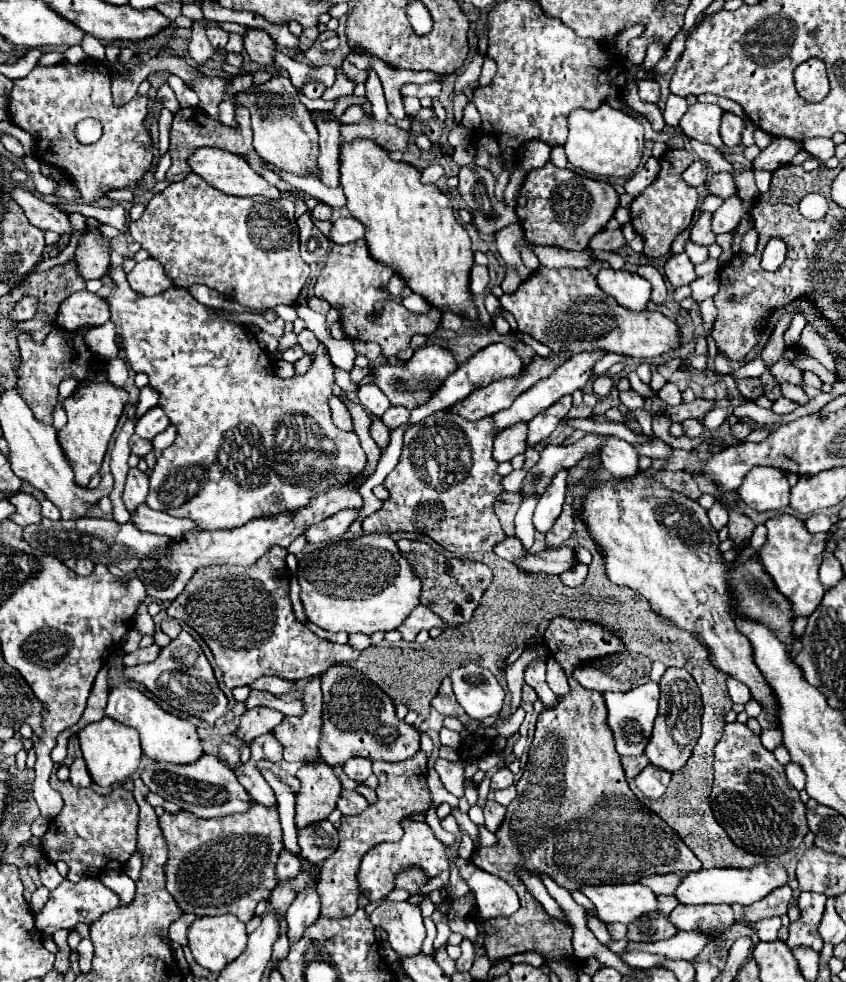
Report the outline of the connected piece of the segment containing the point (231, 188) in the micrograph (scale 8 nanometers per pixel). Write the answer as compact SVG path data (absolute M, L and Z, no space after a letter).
M199 147L189 159L187 159L189 167L193 173L197 173L205 183L209 183L211 187L227 193L227 195L237 195L237 197L251 197L251 195L265 195L269 199L279 199L279 191L277 187L269 185L261 175L257 175L249 163L235 153L217 149L217 147Z

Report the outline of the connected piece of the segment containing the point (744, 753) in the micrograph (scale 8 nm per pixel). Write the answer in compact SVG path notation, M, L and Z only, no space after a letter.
M727 723L723 729L723 735L719 743L715 745L715 781L711 789L711 809L717 819L717 823L727 831L727 835L733 839L735 845L743 847L745 851L751 851L755 855L781 855L785 851L793 851L801 845L807 827L805 817L805 805L799 799L799 791L795 791L785 777L785 767L775 759L771 751L767 751L761 745L761 739L743 723Z

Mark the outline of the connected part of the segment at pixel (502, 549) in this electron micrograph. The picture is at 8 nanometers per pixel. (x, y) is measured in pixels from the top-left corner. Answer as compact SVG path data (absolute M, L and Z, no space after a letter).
M505 537L501 543L497 543L495 547L493 547L493 551L499 555L499 557L503 557L503 559L507 559L507 561L515 561L515 559L519 559L519 555L525 555L527 551L521 547L521 543L519 543L519 539L517 537Z

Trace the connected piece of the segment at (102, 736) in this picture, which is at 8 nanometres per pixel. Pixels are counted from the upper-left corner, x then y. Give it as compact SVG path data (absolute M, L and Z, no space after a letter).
M103 717L101 721L85 725L77 733L77 737L79 737L79 745L83 751L87 769L97 785L111 787L113 783L123 783L125 779L131 777L133 771L137 771L143 751L139 745L139 733L133 727L127 727L111 717Z

